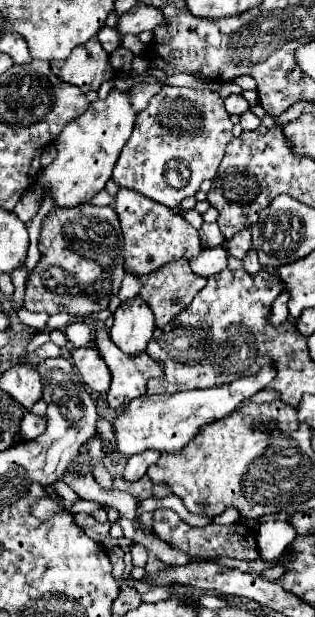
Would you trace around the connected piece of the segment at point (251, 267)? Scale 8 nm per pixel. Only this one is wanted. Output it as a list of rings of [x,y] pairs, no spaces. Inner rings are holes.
[[[254,249],[248,251],[248,255],[242,259],[242,265],[244,265],[244,269],[246,269],[248,273],[252,273],[252,275],[262,269],[260,263],[258,263],[258,257],[256,257],[256,251],[254,251]]]

